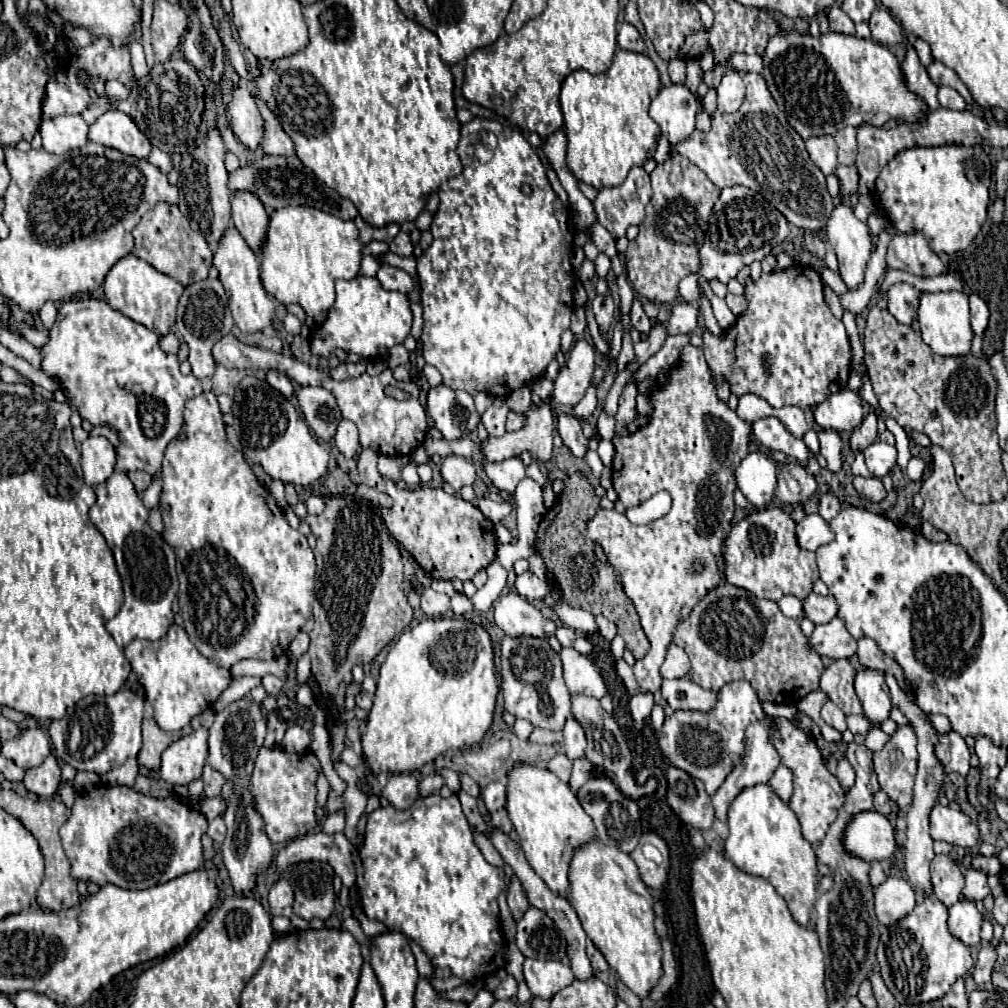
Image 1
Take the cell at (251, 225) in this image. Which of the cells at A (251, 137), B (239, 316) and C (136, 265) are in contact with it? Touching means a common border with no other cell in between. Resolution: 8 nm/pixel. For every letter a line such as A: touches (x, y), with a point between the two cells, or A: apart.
A: apart
B: touches (244, 239)
C: apart

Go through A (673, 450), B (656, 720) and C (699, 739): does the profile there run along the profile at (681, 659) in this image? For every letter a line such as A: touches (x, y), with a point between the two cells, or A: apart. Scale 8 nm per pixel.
A: touches (663, 661)
B: apart
C: apart

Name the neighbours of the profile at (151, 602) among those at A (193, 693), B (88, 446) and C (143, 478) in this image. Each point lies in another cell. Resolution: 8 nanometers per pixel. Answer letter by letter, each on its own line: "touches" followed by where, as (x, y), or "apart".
A: touches (149, 639)
B: touches (106, 479)
C: touches (132, 483)

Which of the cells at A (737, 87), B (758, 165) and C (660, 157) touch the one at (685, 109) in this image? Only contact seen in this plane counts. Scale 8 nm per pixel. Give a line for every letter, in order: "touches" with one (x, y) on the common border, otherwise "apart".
A: apart
B: touches (685, 140)
C: touches (667, 138)

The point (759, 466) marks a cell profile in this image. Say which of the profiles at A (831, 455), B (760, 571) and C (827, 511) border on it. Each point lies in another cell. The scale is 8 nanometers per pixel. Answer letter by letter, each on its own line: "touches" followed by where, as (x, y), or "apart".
A: apart
B: touches (760, 507)
C: apart

